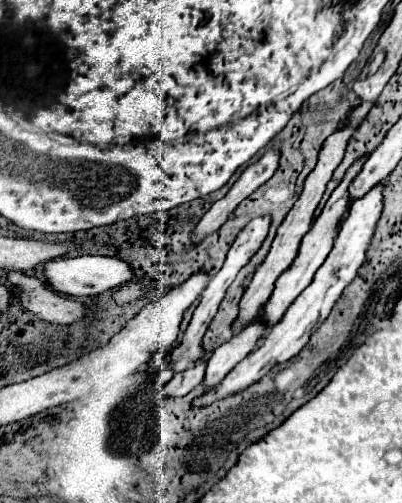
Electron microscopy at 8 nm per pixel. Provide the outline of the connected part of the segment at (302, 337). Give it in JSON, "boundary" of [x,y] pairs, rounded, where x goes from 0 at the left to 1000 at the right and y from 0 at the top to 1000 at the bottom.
{"boundary":[[[938,368],[933,376],[923,376],[923,384],[913,384],[913,392],[898,392],[893,400],[883,400],[863,423],[863,435],[853,439],[838,471],[833,471],[833,487],[818,503],[818,511],[808,515],[808,523],[794,531],[794,539],[784,543],[779,551],[779,563],[724,602],[724,610],[709,618],[704,634],[679,646],[664,666],[654,670],[654,678],[644,682],[644,694],[634,694],[634,702],[624,702],[614,714],[604,714],[530,777],[520,777],[510,789],[490,793],[485,805],[520,805],[540,793],[555,793],[555,789],[570,789],[609,769],[619,769],[624,761],[644,757],[659,742],[669,742],[669,734],[689,722],[704,722],[704,718],[719,718],[724,710],[734,710],[769,678],[774,662],[813,634],[823,610],[833,606],[833,598],[848,590],[853,575],[883,555],[883,543],[888,535],[898,531],[898,523],[908,519],[908,499],[913,499],[913,487],[928,471],[928,459],[933,459],[933,443],[943,439],[943,427],[948,427],[948,368]]]}

